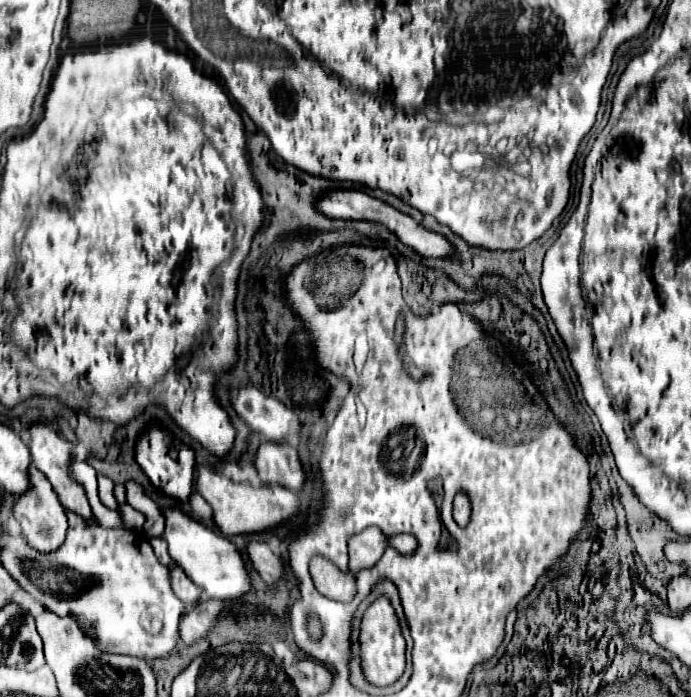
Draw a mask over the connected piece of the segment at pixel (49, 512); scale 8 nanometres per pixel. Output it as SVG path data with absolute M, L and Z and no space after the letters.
M30 466L30 484L32 484L30 492L22 492L22 496L14 502L12 514L22 526L22 532L26 534L28 544L32 548L42 550L42 552L52 552L66 538L66 528L68 528L66 514L58 500L58 494L54 492L54 488L50 488L50 482L46 480L46 476L42 476L42 472L38 472L34 466Z

